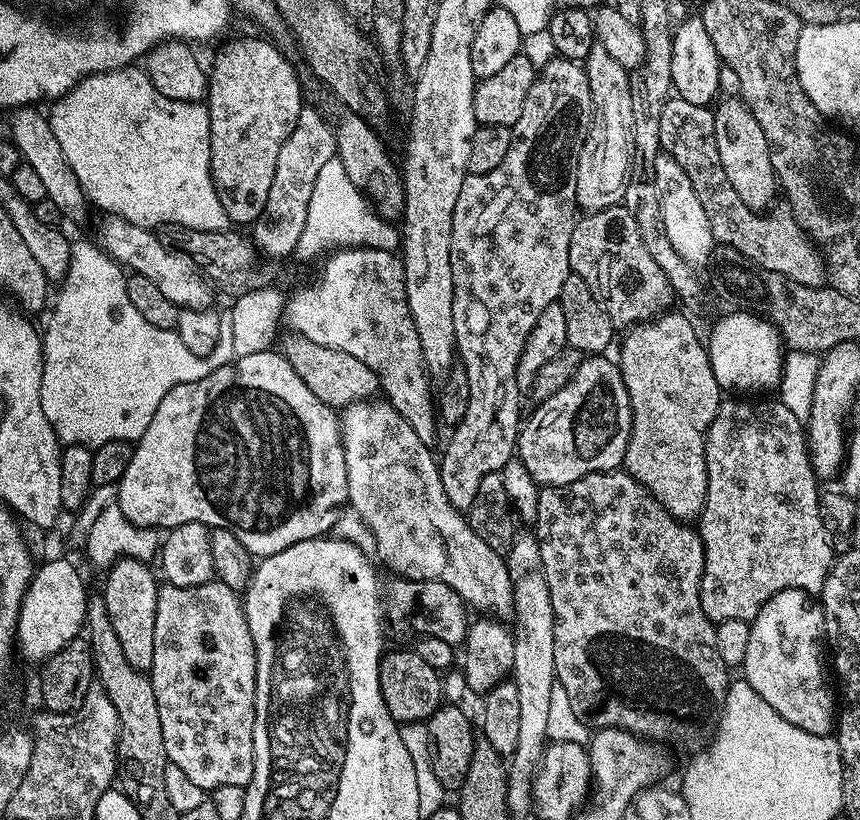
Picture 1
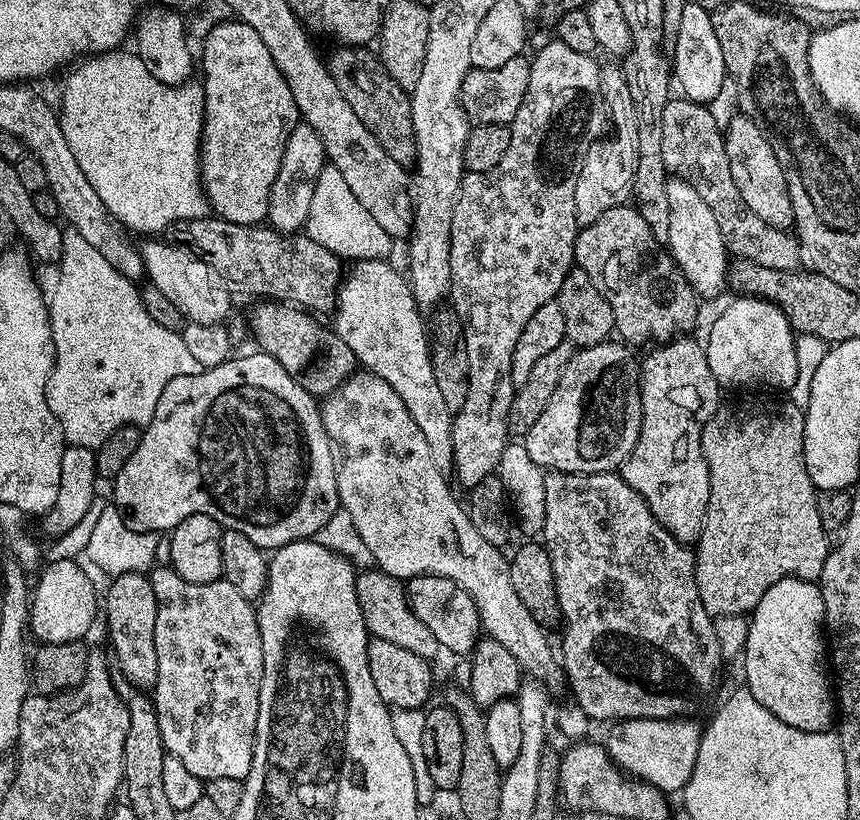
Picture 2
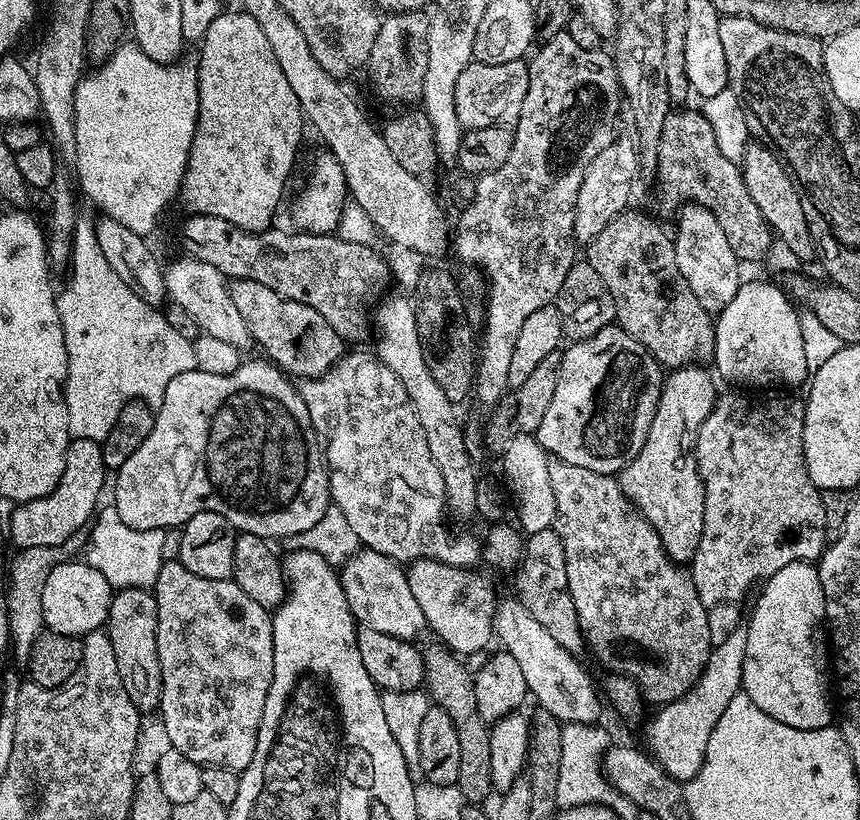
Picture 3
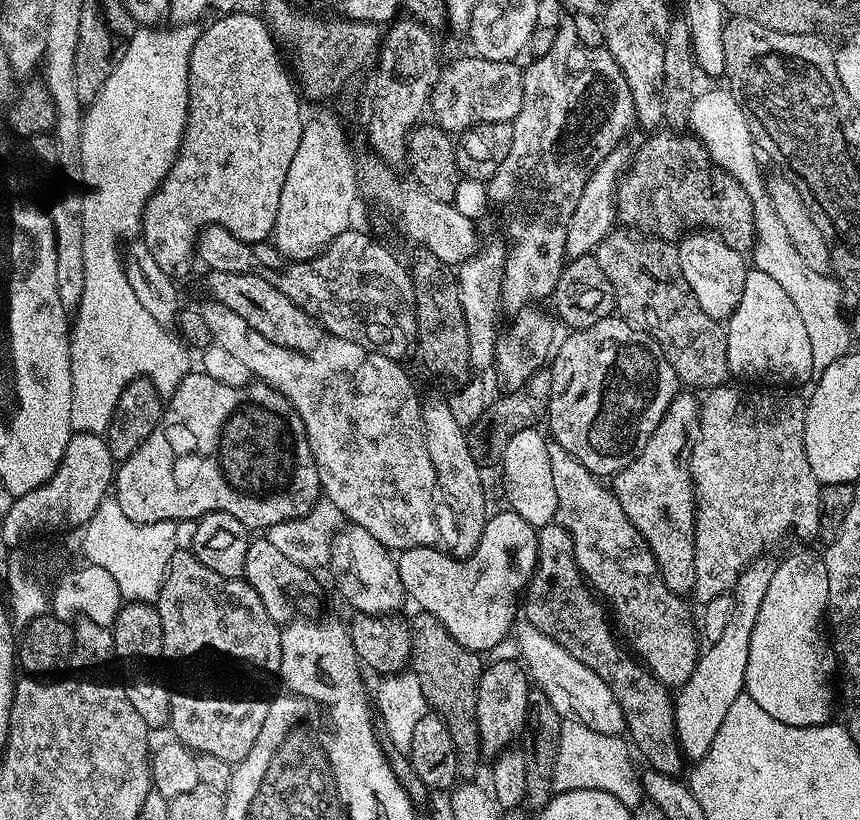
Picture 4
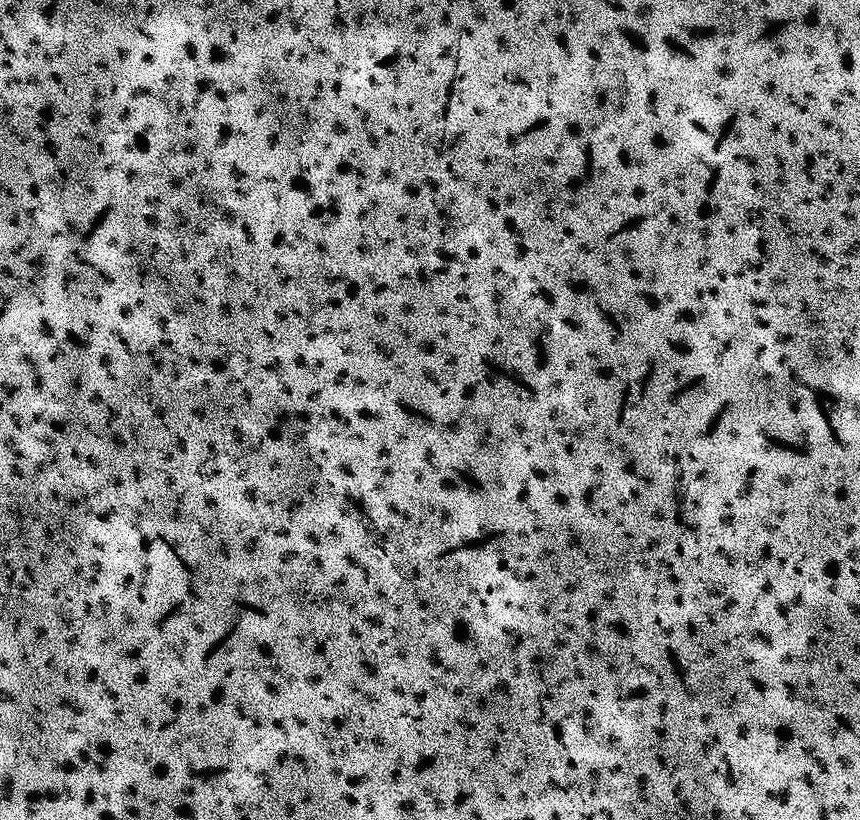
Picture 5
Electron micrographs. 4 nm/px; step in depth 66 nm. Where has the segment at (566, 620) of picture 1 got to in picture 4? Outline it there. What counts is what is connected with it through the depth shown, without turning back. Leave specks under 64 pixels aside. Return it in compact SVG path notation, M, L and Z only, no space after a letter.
M549 443L549 454L555 493L558 496L555 523L561 524L568 531L572 539L572 556L581 574L592 583L591 591L612 607L611 619L619 635L628 639L627 647L634 653L635 659L642 662L661 685L672 690L679 689L694 674L702 653L702 645L696 641L696 624L692 621L691 606L684 601L687 599L681 593L672 592L670 586L664 584L660 567L646 538L637 530L634 522L626 518L626 510L622 510L620 500L611 487L601 477L586 470L586 466L582 466L582 462L574 459L569 452L562 450L562 446Z

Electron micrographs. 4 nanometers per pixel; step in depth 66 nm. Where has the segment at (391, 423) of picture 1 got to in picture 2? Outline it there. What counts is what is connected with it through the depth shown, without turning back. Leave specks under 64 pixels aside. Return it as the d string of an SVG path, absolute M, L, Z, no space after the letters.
M356 370L332 393L323 397L320 413L328 436L340 455L336 470L340 506L350 514L359 537L366 542L367 549L373 554L375 567L403 582L410 581L415 576L450 578L450 582L454 582L474 598L483 631L492 640L502 642L502 646L506 646L506 650L514 654L521 669L529 677L539 680L552 690L560 683L563 685L566 677L561 661L554 651L554 644L548 641L548 636L544 633L547 631L540 621L530 614L526 601L518 598L514 582L510 582L509 557L503 556L505 553L501 549L486 542L486 538L478 534L478 526L474 526L469 518L465 505L456 501L456 496L452 493L453 485L450 480L448 485L448 480L444 477L447 475L430 455L426 434L422 434L422 430L418 430L418 422L410 418L410 410L406 410L406 402L398 398L394 386L370 371Z

